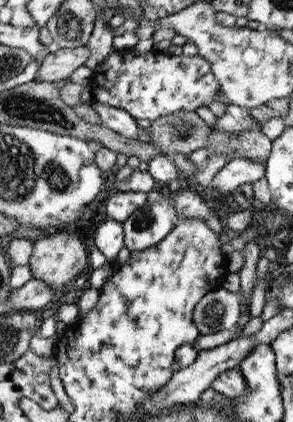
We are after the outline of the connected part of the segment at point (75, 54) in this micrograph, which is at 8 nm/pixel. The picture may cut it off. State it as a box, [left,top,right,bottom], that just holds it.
[33,46,91,83]

